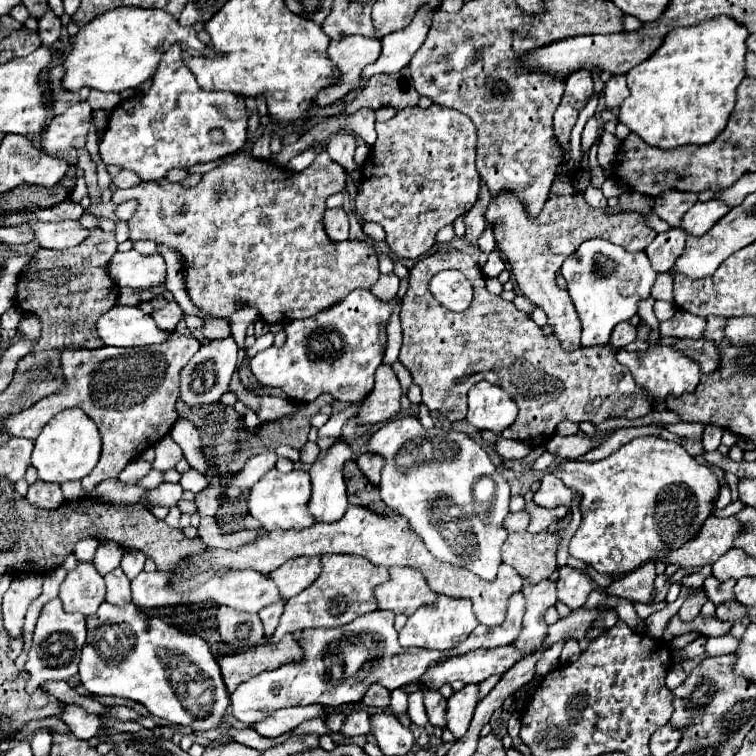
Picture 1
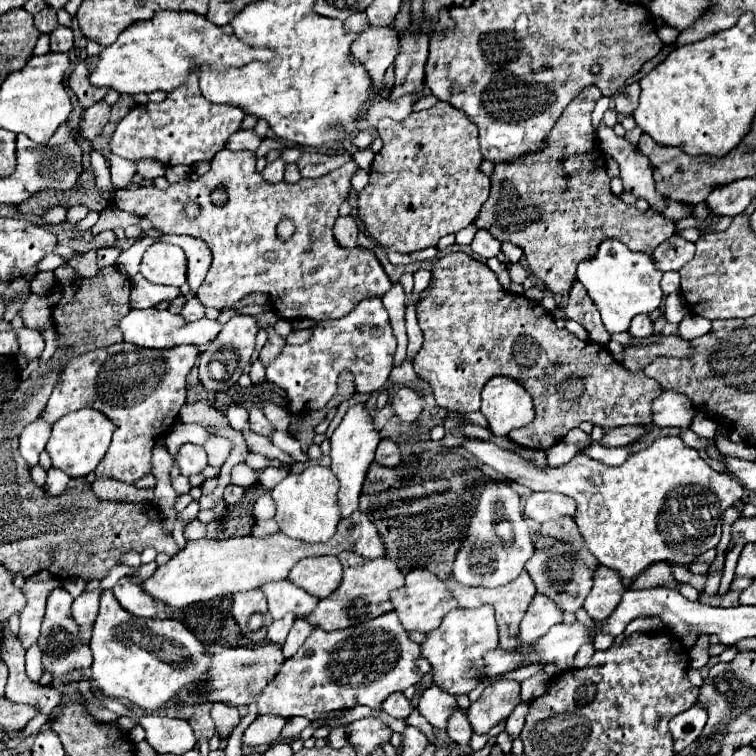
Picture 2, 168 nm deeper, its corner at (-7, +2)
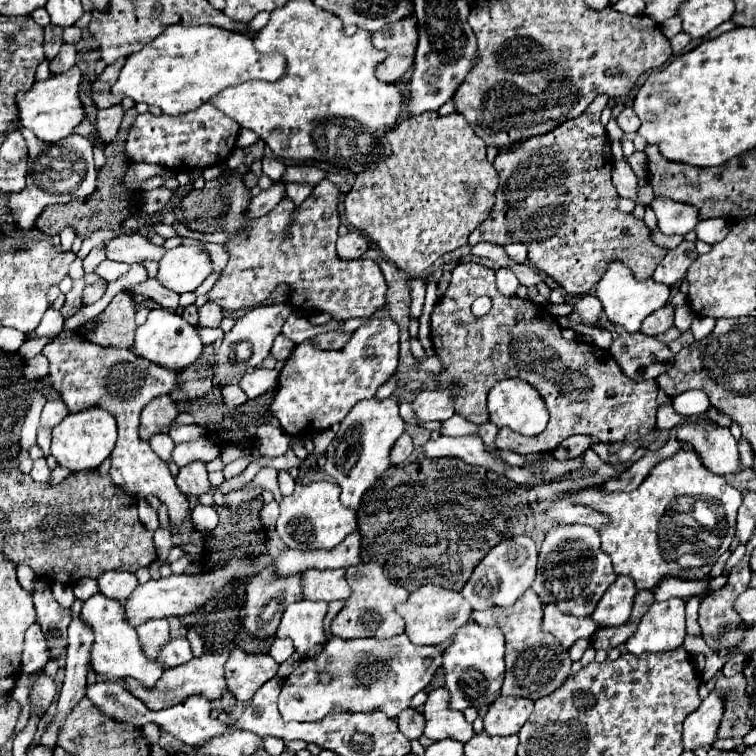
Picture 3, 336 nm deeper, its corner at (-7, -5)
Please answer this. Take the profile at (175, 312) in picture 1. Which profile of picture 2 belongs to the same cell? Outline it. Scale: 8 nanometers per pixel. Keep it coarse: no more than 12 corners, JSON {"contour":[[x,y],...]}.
{"contour":[[196,297],[188,299],[180,315],[186,321],[204,317],[204,305]]}

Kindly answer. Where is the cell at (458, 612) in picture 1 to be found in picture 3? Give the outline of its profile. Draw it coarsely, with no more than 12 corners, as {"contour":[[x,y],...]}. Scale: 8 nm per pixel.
{"contour":[[464,624],[444,650],[452,708],[500,696],[504,634]]}

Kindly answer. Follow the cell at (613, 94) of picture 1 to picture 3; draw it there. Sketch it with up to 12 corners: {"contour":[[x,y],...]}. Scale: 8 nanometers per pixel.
{"contour":[[626,106],[616,122],[630,134],[640,128],[640,120],[634,110]]}

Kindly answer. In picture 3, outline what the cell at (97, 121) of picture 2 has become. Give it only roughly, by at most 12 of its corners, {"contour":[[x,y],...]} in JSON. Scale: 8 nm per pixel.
{"contour":[[122,106],[98,110],[98,138],[108,144],[120,130]]}

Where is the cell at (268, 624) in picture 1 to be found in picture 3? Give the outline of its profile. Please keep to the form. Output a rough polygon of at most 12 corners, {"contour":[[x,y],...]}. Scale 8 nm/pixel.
{"contour":[[276,638],[270,656],[278,664],[294,654],[292,642]]}

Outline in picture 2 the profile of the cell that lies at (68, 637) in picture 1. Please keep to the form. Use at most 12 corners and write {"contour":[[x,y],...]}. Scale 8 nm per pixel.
{"contour":[[48,595],[38,647],[42,671],[60,679],[92,655],[70,615],[72,595]]}

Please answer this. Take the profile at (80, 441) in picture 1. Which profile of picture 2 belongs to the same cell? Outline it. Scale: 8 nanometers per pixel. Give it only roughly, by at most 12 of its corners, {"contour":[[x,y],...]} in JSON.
{"contour":[[78,409],[52,425],[52,467],[86,477],[106,455],[112,421]]}

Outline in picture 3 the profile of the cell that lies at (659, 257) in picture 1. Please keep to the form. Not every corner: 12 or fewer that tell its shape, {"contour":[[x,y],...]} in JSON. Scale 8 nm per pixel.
{"contour":[[682,242],[664,256],[652,280],[674,286],[698,254]]}

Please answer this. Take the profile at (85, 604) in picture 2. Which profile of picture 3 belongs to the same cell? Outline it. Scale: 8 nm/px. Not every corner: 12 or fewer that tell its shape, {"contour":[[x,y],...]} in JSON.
{"contour":[[68,626],[66,678],[56,716],[40,744],[54,748],[58,732],[86,694],[92,630]]}

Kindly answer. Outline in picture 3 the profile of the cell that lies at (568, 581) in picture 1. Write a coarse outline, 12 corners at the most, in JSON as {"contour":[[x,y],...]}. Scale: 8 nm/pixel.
{"contour":[[618,576],[592,618],[600,626],[626,624],[636,596],[634,580]]}

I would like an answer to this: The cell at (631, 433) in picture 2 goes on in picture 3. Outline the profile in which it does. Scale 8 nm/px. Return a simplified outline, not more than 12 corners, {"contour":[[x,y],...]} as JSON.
{"contour":[[688,422],[672,430],[708,470],[724,476],[740,468],[730,428]]}

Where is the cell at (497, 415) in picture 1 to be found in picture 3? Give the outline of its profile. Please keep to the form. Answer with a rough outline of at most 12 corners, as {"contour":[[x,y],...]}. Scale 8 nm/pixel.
{"contour":[[520,378],[488,394],[490,422],[524,436],[550,420],[538,390]]}

